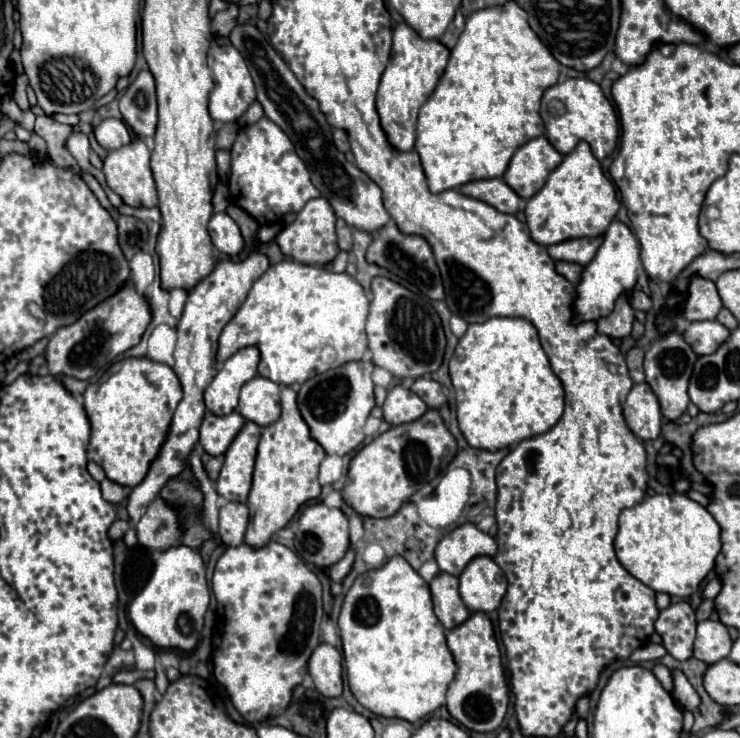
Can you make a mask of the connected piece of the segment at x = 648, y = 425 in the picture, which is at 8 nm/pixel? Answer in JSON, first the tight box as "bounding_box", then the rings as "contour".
{"bounding_box":[624,383,662,439],"contour":[[[636,383],[624,403],[624,419],[632,433],[642,439],[656,439],[662,427],[662,413],[654,391],[648,383]]]}

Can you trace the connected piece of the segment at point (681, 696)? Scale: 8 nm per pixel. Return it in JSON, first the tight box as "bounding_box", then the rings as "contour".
{"bounding_box":[672,671,700,711],"contour":[[[672,671],[674,677],[674,693],[672,697],[676,699],[676,703],[684,709],[684,711],[694,711],[700,705],[700,695],[694,691],[694,687],[688,683],[688,679],[684,677],[682,671]]]}

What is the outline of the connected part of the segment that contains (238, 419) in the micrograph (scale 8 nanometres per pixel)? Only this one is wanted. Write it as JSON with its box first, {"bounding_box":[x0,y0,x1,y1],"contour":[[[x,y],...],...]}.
{"bounding_box":[200,411,244,455],"contour":[[[232,411],[230,415],[224,417],[206,413],[200,427],[200,445],[208,455],[224,455],[232,439],[242,429],[242,425],[244,417],[238,411]]]}

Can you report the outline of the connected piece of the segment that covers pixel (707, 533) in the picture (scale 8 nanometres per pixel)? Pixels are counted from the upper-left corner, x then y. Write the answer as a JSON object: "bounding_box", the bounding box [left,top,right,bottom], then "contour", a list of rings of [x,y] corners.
{"bounding_box":[614,494,722,597],"contour":[[[655,494],[620,513],[614,549],[622,567],[654,591],[690,597],[714,569],[722,549],[720,525],[706,507],[685,494]]]}

